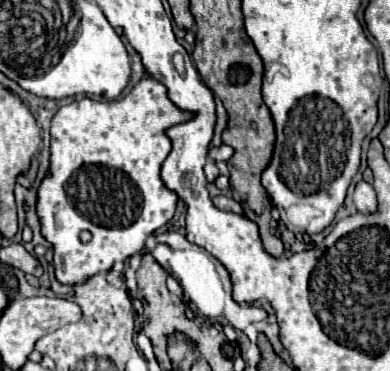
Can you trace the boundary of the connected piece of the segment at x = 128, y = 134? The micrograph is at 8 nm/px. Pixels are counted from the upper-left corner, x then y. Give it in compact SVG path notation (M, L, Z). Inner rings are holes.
M144 77L120 101L96 101L82 97L58 109L52 117L50 129L50 173L38 187L36 213L40 217L44 239L52 243L54 271L60 283L82 285L96 273L108 271L114 261L126 261L134 253L144 251L148 235L172 219L178 197L160 181L160 165L172 149L166 129L188 121L190 117L190 113L174 107L166 95L166 87L152 77ZM84 229L92 233L88 243L82 243L78 237Z

